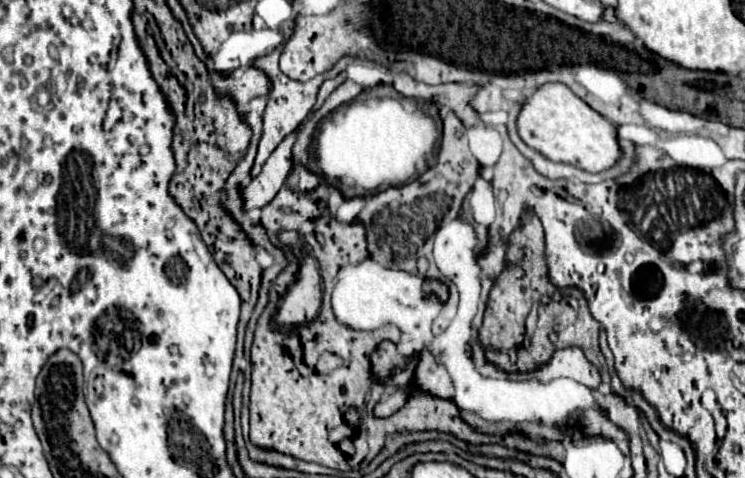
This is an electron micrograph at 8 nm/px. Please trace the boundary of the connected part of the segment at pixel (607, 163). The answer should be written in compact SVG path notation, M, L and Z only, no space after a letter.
M548 83L526 99L524 109L518 115L518 133L526 145L540 151L548 159L566 161L588 173L606 171L624 157L616 125L594 111L562 83Z

